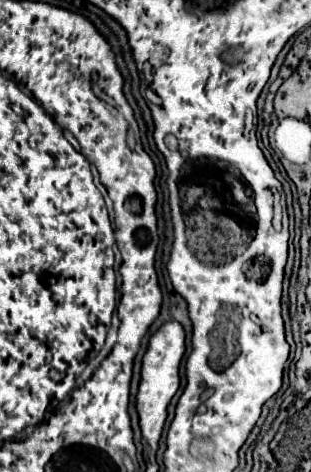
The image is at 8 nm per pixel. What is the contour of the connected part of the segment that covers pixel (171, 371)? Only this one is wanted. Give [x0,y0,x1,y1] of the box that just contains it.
[137,321,185,441]

